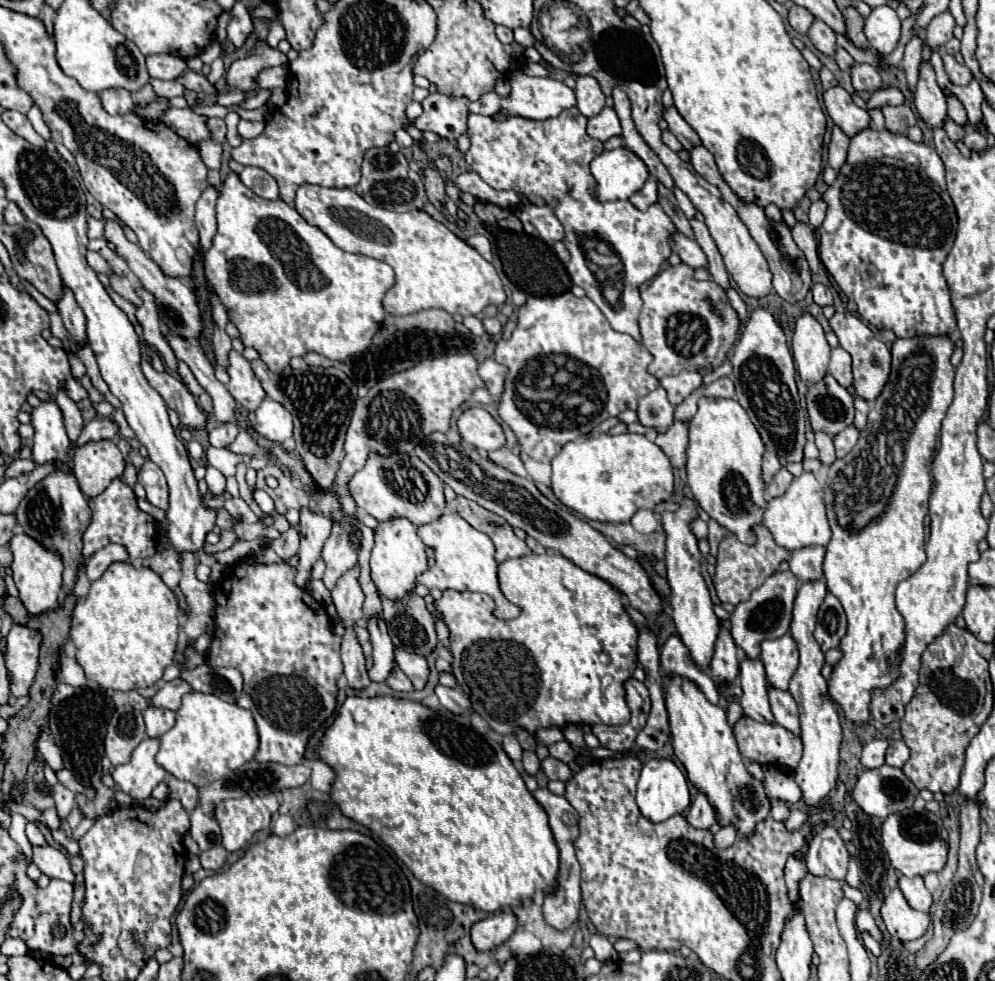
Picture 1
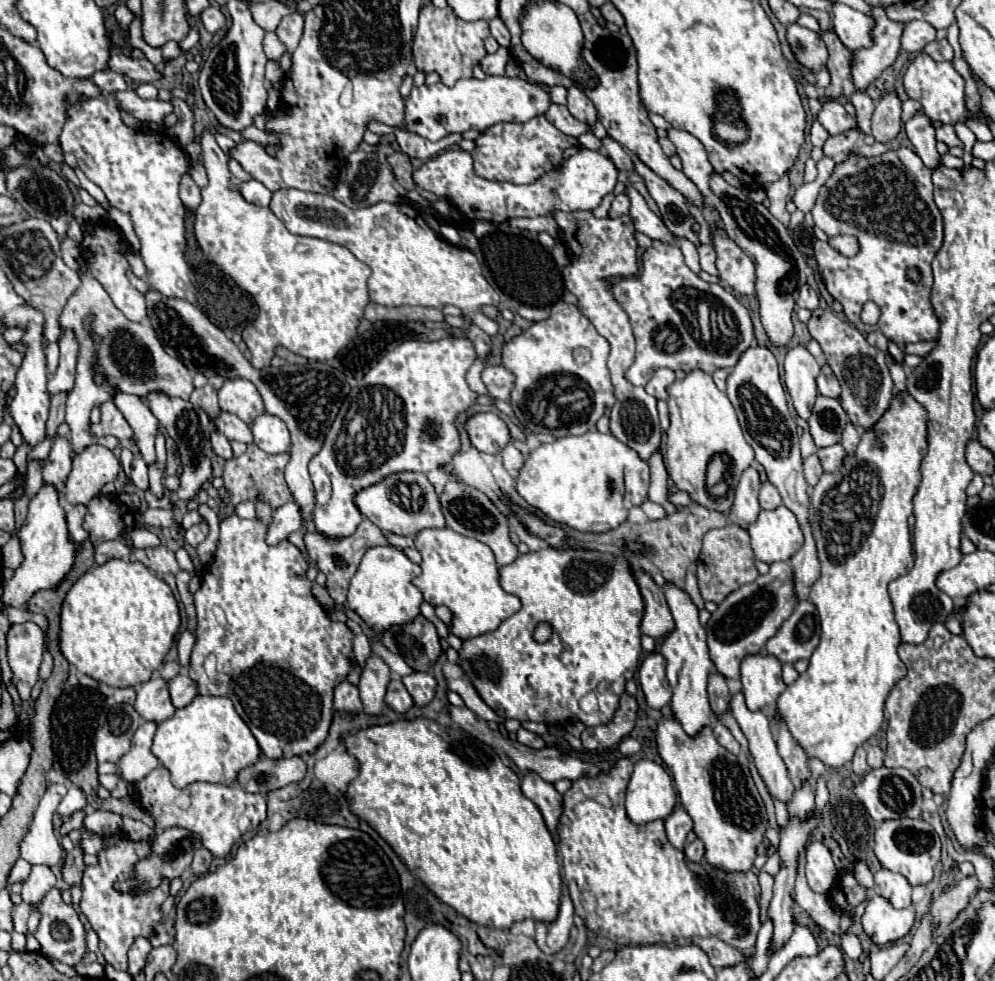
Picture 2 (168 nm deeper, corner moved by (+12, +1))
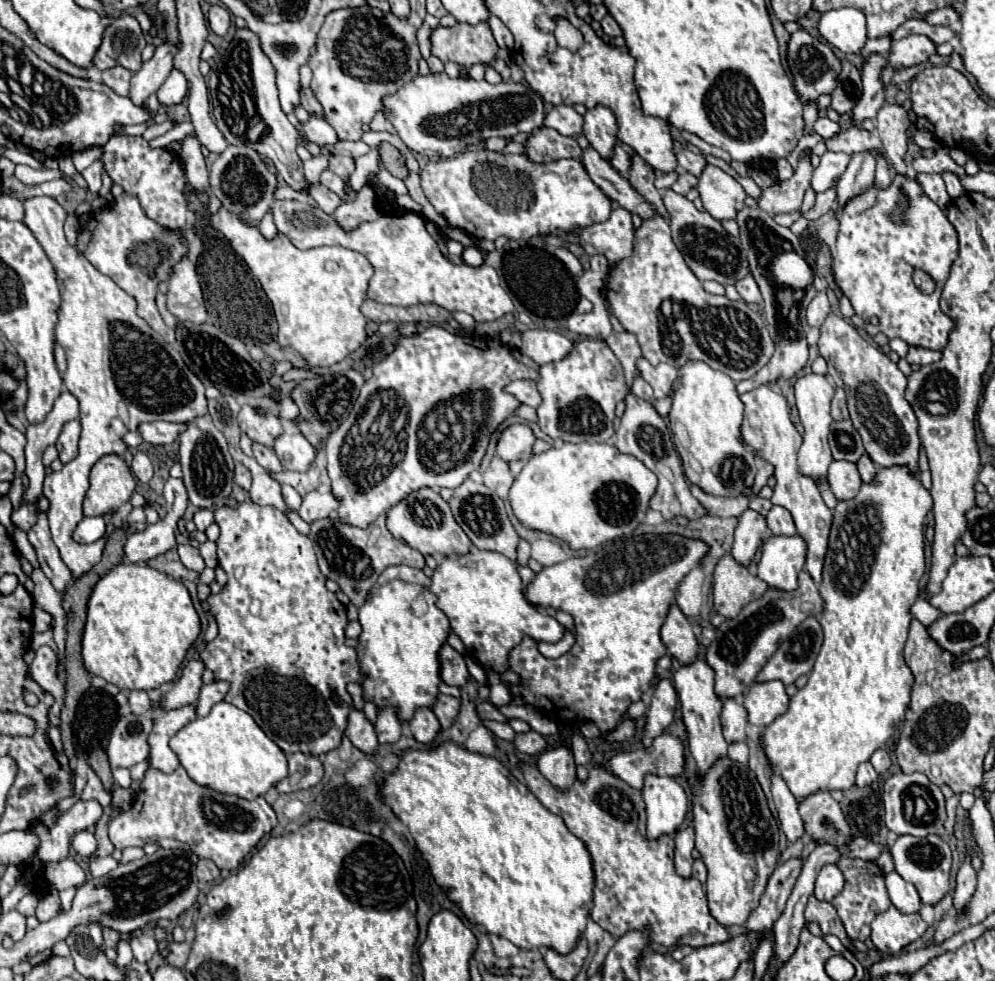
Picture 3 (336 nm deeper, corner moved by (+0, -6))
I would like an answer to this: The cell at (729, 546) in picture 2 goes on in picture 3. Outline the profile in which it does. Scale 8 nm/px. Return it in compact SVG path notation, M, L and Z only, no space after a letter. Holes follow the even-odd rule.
M731 553L723 555L713 575L715 611L723 617L735 617L743 605L759 599L767 591L767 583L753 575L745 565L737 563Z

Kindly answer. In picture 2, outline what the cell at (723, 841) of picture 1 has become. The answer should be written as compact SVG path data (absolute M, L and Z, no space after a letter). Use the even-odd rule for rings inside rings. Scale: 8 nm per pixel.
M693 840L691 844L685 846L685 854L687 854L687 858L691 862L701 862L703 860L703 852L705 852L705 848L703 848L701 840Z

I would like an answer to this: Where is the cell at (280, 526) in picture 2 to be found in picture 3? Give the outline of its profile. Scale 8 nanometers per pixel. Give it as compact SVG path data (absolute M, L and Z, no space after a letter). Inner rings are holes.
M311 491L303 497L299 515L305 523L313 523L317 519L327 519L335 515L339 501L335 501L335 497L331 493L319 493L319 491Z

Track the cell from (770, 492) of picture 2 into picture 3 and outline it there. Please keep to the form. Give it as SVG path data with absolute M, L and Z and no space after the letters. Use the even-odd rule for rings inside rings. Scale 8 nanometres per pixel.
M773 505L771 507L771 511L767 513L767 525L773 531L773 535L793 535L795 533L793 517L781 505Z

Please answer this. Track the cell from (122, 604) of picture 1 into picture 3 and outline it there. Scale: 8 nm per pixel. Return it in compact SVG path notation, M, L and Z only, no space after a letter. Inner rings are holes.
M119 563L95 585L83 629L83 665L121 691L151 691L175 681L187 649L201 631L197 611L183 583L137 563Z

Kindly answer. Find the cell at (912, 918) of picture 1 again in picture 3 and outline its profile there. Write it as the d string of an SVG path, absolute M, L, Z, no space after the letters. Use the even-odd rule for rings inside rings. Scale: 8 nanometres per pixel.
M889 907L879 913L871 923L871 941L883 953L899 953L903 947L919 939L927 929L927 923L919 913L907 915L897 907Z

